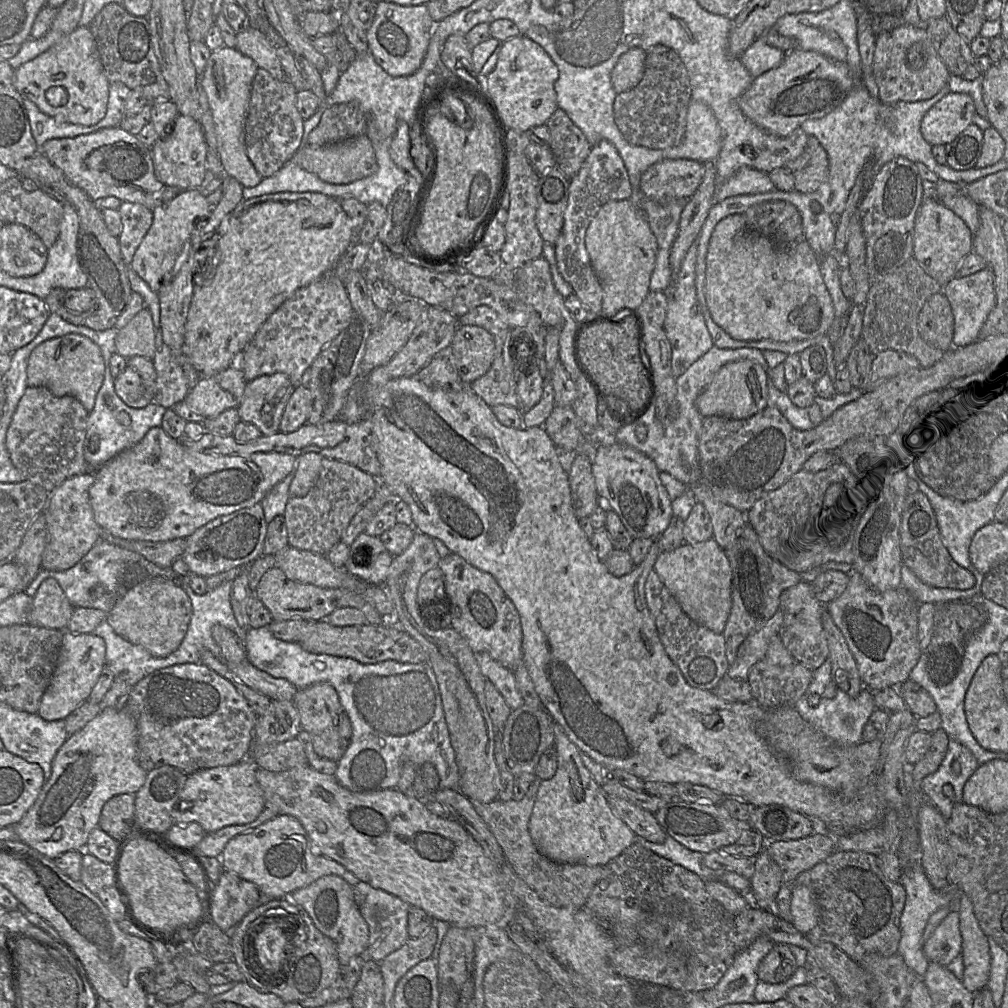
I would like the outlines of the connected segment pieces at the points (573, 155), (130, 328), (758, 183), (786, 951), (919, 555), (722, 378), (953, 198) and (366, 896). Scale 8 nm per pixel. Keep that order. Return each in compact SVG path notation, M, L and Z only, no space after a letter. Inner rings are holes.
M559 107L545 125L549 129L550 149L555 157L556 167L568 179L573 178L587 159L592 146Z
M143 308L125 327L117 331L116 353L126 359L140 356L153 360L156 333L151 313Z
M743 166L728 179L716 185L713 204L731 196L766 193L776 189L768 173Z
M775 944L761 960L757 968L759 981L778 984L789 979L797 969L797 964L788 945Z
M920 490L905 498L900 524L900 547L903 564L926 585L958 590L974 586L973 574L959 566L943 544L935 512L928 497Z
M743 359L729 362L718 370L711 383L698 395L696 408L703 417L749 418L768 406L767 380L767 370L755 361Z
M939 178L936 198L963 219L972 232L978 229L980 206L965 193L964 185Z
M359 882L353 887L353 894L369 929L368 946L360 956L365 962L371 960L380 963L388 955L400 949L409 939L408 913L411 906L400 898L364 882Z

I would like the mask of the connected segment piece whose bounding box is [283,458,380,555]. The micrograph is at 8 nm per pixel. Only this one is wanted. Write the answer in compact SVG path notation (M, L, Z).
M323 458L319 477L304 497L290 498L283 517L288 535L288 546L325 555L336 544L352 518L373 497L380 481L372 475L345 462Z

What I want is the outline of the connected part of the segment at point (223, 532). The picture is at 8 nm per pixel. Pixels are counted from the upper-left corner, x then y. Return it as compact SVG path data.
M261 503L217 517L186 538L181 558L188 572L201 577L209 577L238 566L249 566L263 555L267 526Z

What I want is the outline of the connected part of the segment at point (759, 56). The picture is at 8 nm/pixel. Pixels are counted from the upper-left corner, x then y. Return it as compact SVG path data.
M757 38L739 58L751 76L756 78L777 67L784 58L784 51Z

